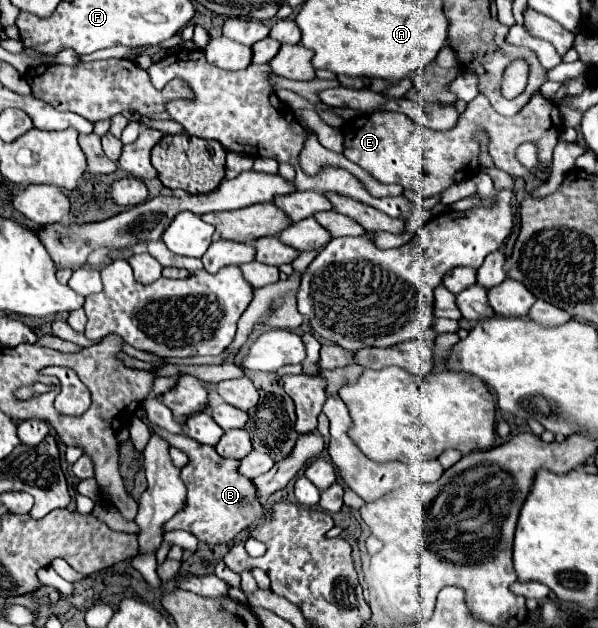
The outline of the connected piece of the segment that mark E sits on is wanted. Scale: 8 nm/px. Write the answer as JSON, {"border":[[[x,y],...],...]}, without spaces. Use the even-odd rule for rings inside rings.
{"border":[[[479,94],[473,102],[467,104],[467,110],[461,114],[457,126],[451,130],[433,132],[429,128],[415,124],[411,118],[399,112],[375,112],[371,116],[361,116],[343,124],[341,130],[345,134],[343,154],[351,162],[365,168],[383,184],[399,184],[427,198],[441,194],[453,182],[475,176],[479,172],[477,132],[485,132],[489,136],[489,154],[493,156],[495,164],[513,178],[525,178],[531,174],[515,158],[515,150],[523,142],[535,142],[539,148],[541,168],[549,168],[553,148],[557,146],[559,132],[563,130],[563,120],[559,116],[557,106],[545,100],[541,94],[535,94],[527,102],[527,106],[511,118],[497,114],[491,102],[483,94]]]}

